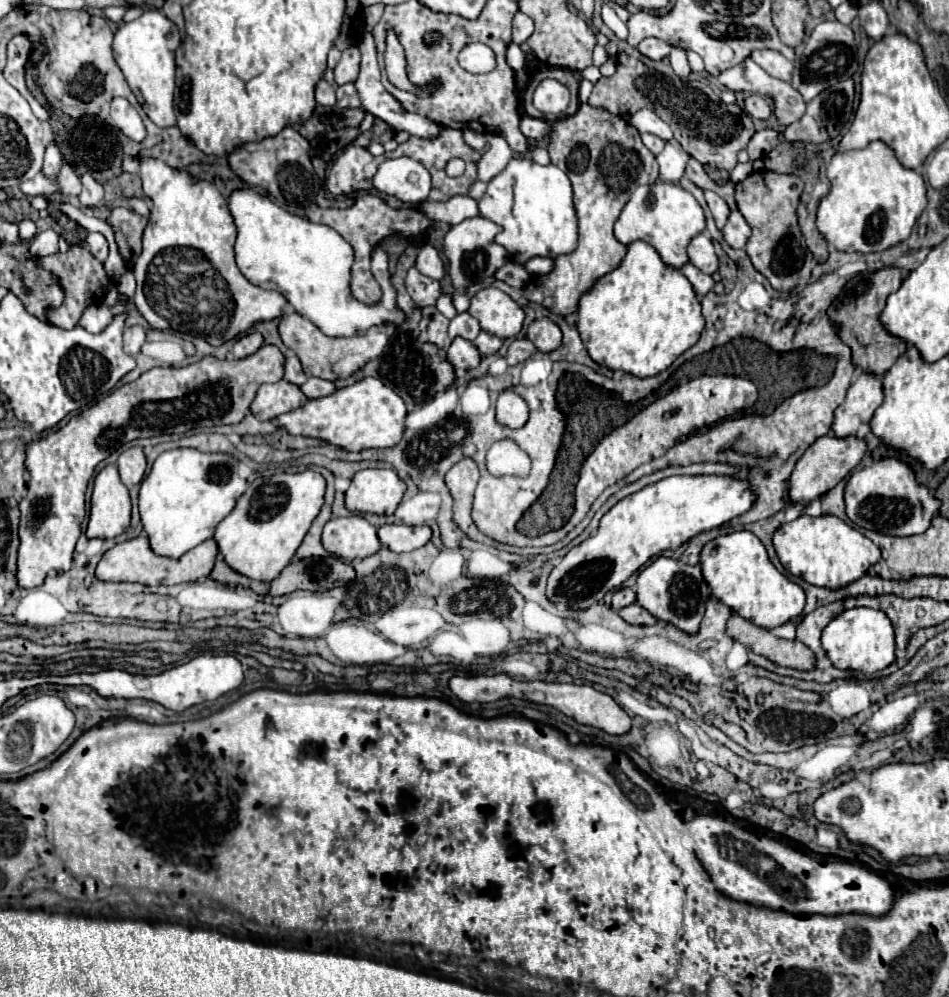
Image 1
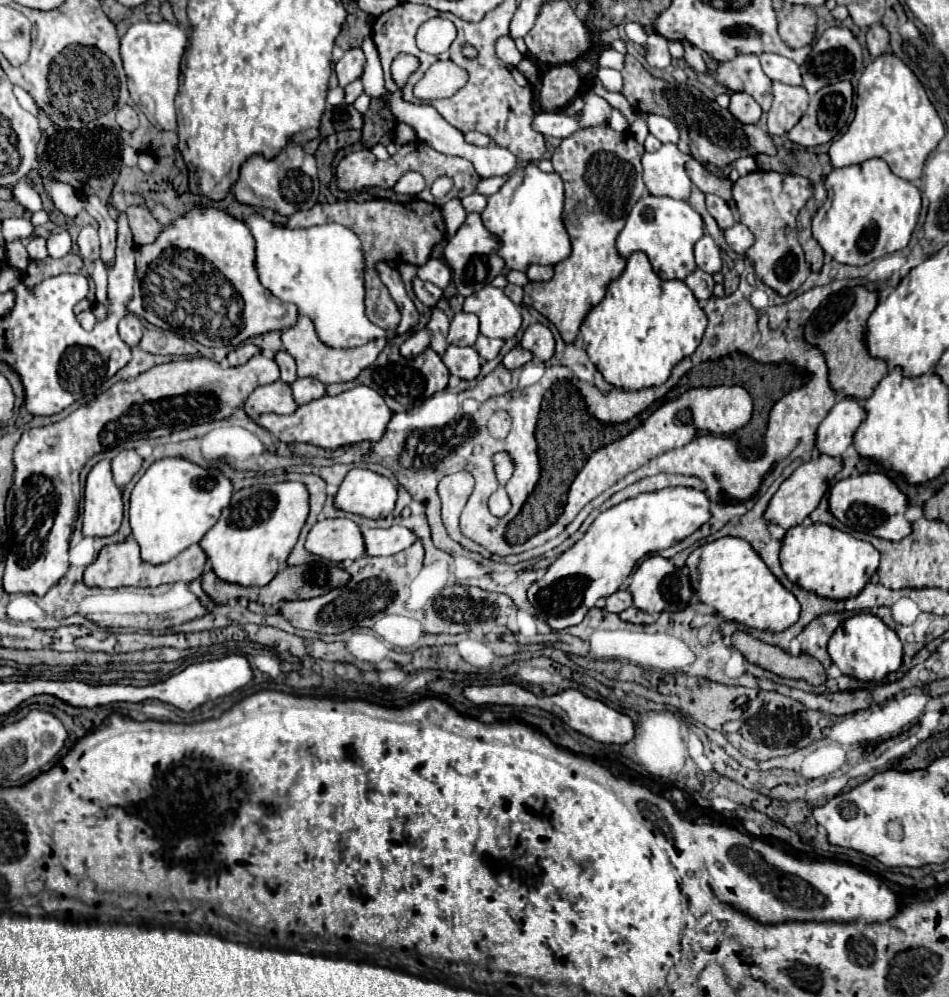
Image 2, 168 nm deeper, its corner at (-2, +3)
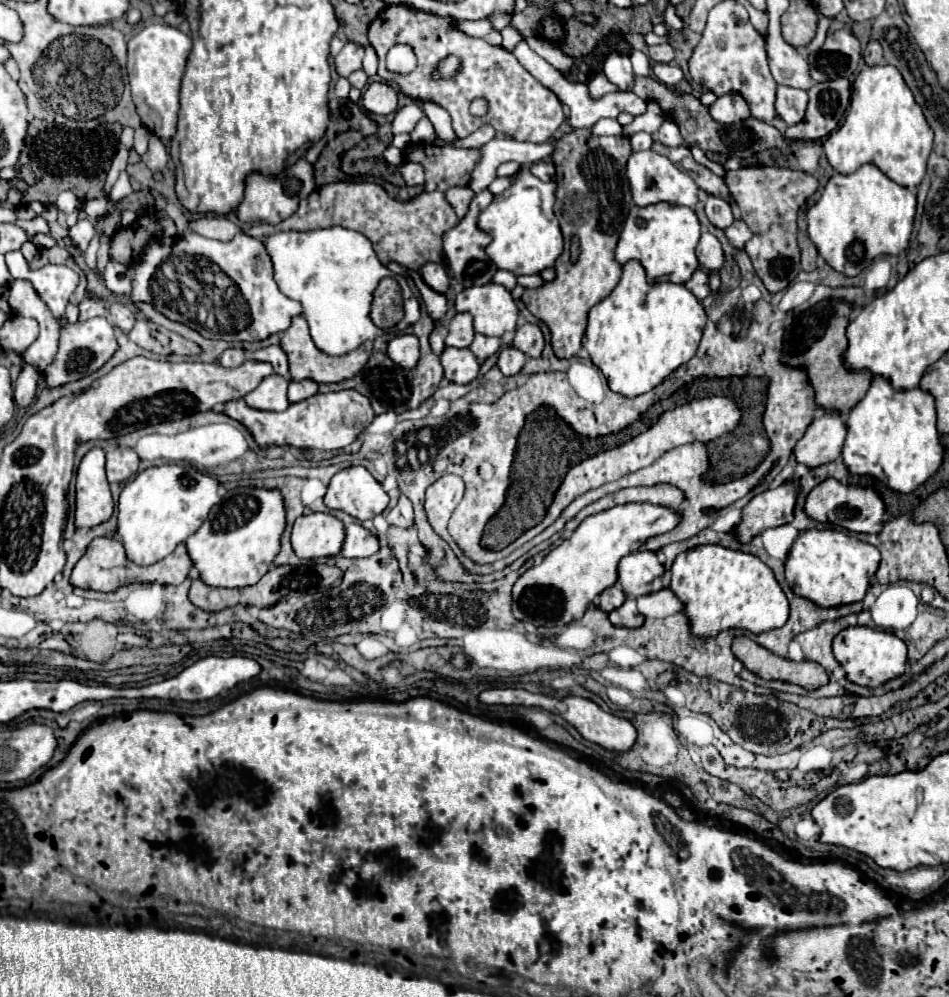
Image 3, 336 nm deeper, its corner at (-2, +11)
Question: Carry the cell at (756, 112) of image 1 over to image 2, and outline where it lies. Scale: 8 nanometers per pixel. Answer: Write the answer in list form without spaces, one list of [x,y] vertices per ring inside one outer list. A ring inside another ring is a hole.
[[[732,93],[728,109],[742,123],[758,123],[758,119],[762,117],[760,105],[756,105],[756,101],[748,97],[748,93]]]

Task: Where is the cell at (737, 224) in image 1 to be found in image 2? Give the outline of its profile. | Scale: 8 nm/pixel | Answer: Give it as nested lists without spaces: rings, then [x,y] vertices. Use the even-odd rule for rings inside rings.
[[[734,223],[730,229],[724,231],[726,233],[726,241],[728,245],[736,251],[736,253],[746,253],[748,247],[754,243],[754,235],[752,231],[744,225],[744,223]]]

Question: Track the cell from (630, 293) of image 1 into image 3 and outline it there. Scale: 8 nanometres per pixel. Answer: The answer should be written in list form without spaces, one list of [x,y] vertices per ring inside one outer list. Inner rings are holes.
[[[628,261],[614,291],[590,309],[582,345],[614,393],[638,397],[694,357],[704,325],[706,311],[684,285],[668,281],[650,285],[642,265]]]

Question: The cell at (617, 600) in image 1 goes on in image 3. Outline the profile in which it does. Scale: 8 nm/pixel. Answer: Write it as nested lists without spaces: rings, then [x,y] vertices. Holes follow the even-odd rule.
[[[616,583],[616,585],[612,585],[612,587],[608,587],[608,589],[604,589],[604,591],[600,593],[600,609],[606,611],[606,613],[610,613],[610,611],[618,609],[618,607],[624,603],[624,599],[626,599],[626,597],[624,597],[620,585]]]

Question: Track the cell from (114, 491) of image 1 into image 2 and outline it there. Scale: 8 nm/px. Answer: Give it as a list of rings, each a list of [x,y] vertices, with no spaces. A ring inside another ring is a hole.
[[[98,461],[86,479],[84,489],[84,535],[114,535],[124,519],[122,491],[112,481],[110,461]]]

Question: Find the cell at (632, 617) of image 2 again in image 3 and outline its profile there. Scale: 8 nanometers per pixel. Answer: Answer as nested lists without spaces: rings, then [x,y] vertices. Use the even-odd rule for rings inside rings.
[[[626,599],[622,607],[608,613],[608,619],[612,621],[612,625],[628,627],[628,629],[636,629],[644,623],[644,617],[636,609],[636,599]]]

